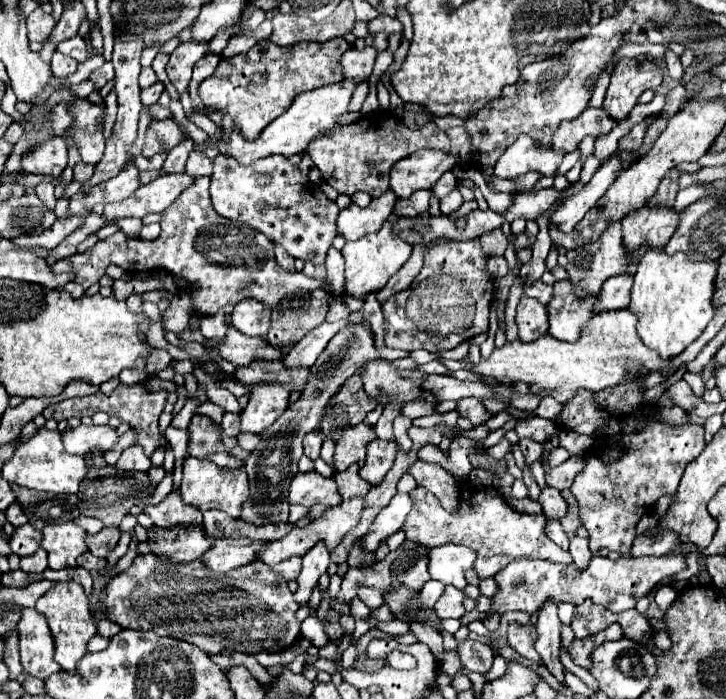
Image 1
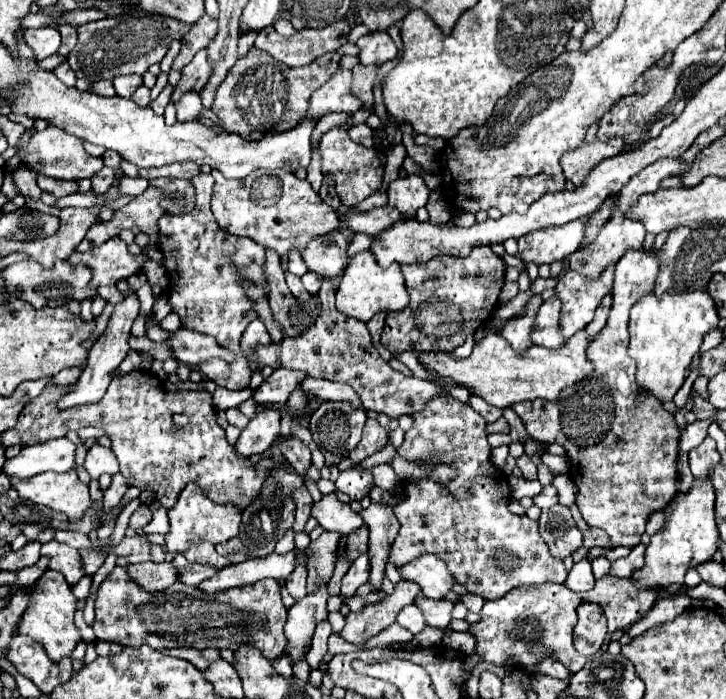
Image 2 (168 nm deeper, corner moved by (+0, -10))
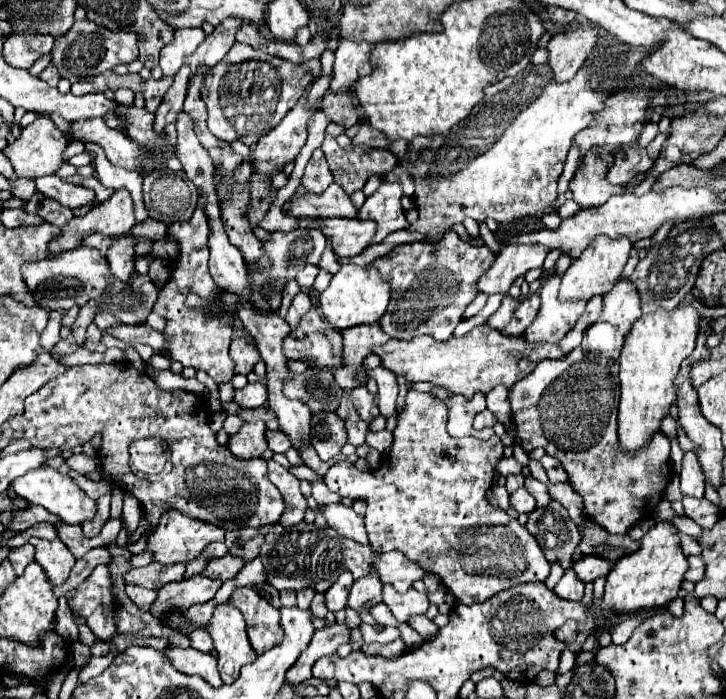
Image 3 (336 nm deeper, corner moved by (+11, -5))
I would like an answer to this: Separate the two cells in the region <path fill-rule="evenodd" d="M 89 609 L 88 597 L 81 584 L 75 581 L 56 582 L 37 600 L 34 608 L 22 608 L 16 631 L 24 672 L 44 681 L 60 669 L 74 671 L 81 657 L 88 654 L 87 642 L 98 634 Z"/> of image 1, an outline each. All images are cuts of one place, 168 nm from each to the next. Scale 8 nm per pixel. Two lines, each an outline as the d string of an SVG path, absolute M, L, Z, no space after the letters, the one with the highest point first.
M56 582L49 588L34 606L36 612L47 620L54 641L54 659L60 669L72 672L82 656L88 654L87 642L98 634L97 625L92 620L89 611L89 600L81 584L77 582Z
M22 608L16 624L18 650L24 672L44 681L60 672L54 659L54 641L51 630L40 612L34 608Z

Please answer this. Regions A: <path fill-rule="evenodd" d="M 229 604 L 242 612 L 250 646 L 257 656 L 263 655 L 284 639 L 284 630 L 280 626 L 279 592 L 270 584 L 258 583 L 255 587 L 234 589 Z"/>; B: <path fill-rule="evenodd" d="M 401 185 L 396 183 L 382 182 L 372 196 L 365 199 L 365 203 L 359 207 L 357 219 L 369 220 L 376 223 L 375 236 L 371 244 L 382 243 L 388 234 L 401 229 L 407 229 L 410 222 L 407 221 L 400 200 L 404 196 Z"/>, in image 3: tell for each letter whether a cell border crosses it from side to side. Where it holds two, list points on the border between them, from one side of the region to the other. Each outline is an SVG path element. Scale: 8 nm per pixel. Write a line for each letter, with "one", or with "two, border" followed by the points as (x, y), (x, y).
A: two, border (254, 587), (266, 599), (278, 610)
B: one

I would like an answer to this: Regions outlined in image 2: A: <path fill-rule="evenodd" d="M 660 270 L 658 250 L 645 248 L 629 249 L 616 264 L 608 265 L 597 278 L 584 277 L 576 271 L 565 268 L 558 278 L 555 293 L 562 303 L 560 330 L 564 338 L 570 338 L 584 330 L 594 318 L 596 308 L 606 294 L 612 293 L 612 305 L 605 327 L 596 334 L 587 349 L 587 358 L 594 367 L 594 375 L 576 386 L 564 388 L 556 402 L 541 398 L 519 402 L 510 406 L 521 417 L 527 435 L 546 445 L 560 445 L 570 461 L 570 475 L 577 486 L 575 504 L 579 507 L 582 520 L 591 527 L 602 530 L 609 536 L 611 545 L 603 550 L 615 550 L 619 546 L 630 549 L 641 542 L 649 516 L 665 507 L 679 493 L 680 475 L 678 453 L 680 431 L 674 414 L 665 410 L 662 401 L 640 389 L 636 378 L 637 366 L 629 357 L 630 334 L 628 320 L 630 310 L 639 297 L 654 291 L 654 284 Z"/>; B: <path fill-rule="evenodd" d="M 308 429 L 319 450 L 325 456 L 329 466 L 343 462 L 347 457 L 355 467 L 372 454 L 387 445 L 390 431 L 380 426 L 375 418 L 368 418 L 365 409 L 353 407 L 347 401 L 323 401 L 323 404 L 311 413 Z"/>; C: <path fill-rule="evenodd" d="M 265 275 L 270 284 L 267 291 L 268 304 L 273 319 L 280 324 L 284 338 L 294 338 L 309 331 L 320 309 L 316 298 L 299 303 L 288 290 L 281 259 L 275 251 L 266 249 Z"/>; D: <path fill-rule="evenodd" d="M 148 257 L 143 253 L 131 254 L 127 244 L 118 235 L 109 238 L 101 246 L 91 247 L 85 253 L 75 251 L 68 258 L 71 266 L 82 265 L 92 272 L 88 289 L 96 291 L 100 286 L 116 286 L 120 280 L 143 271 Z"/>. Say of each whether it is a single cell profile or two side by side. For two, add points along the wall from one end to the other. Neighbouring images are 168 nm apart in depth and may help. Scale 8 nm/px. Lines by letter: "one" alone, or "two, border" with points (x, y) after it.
A: two, border (615, 264), (611, 285), (612, 292)
B: two, border (368, 418), (359, 441), (348, 454), (348, 457)
C: one
D: one

